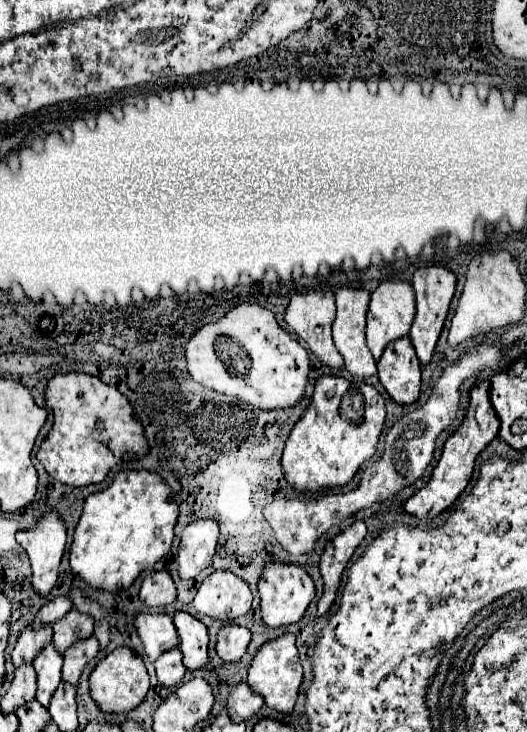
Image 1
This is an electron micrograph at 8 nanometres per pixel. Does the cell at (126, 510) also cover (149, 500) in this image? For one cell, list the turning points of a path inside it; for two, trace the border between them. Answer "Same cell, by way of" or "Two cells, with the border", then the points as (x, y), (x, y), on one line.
Same cell, by way of (138, 507)

